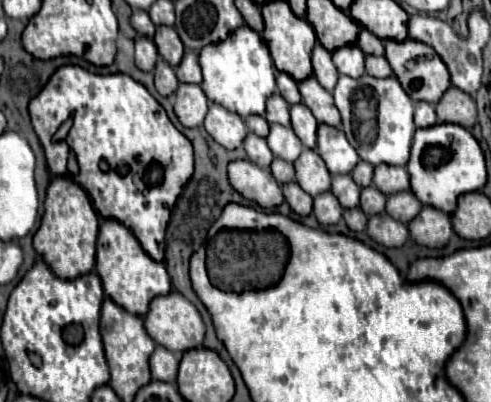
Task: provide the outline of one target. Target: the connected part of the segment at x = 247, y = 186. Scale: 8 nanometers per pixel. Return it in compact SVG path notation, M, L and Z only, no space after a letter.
M250 160L230 162L228 180L236 192L252 202L258 202L262 208L276 208L284 202L284 194L272 174Z

